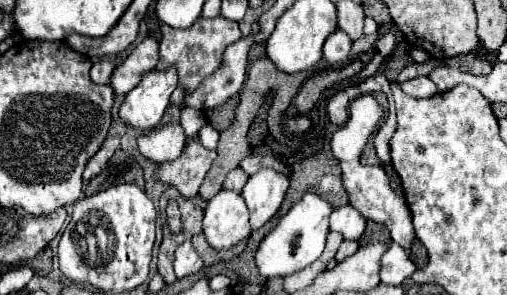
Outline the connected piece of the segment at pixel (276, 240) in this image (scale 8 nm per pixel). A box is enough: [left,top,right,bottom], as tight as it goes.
[256,193,334,277]

